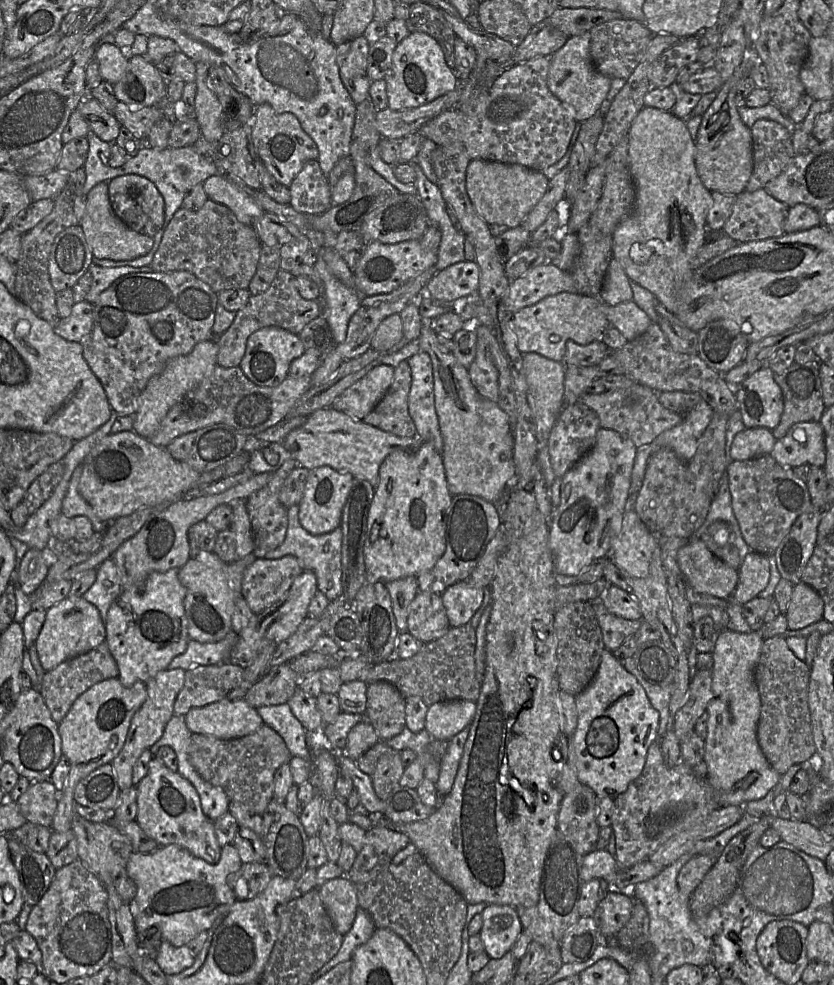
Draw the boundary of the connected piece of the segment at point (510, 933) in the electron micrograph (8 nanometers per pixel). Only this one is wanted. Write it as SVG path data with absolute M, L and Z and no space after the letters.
M490 904L482 912L480 937L492 959L503 957L512 949L523 927L517 911L509 905Z

